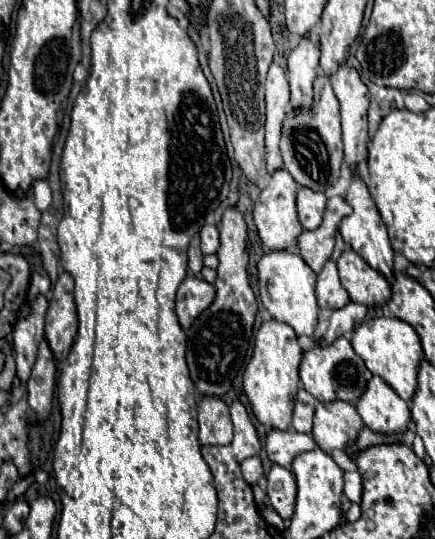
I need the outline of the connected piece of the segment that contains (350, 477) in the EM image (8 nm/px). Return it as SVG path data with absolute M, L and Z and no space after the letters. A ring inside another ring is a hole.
M347 471L347 473L343 475L343 479L345 479L343 493L347 495L347 499L349 499L351 503L359 503L359 501L361 501L361 489L363 489L363 485L361 485L361 475L359 475L357 471Z

